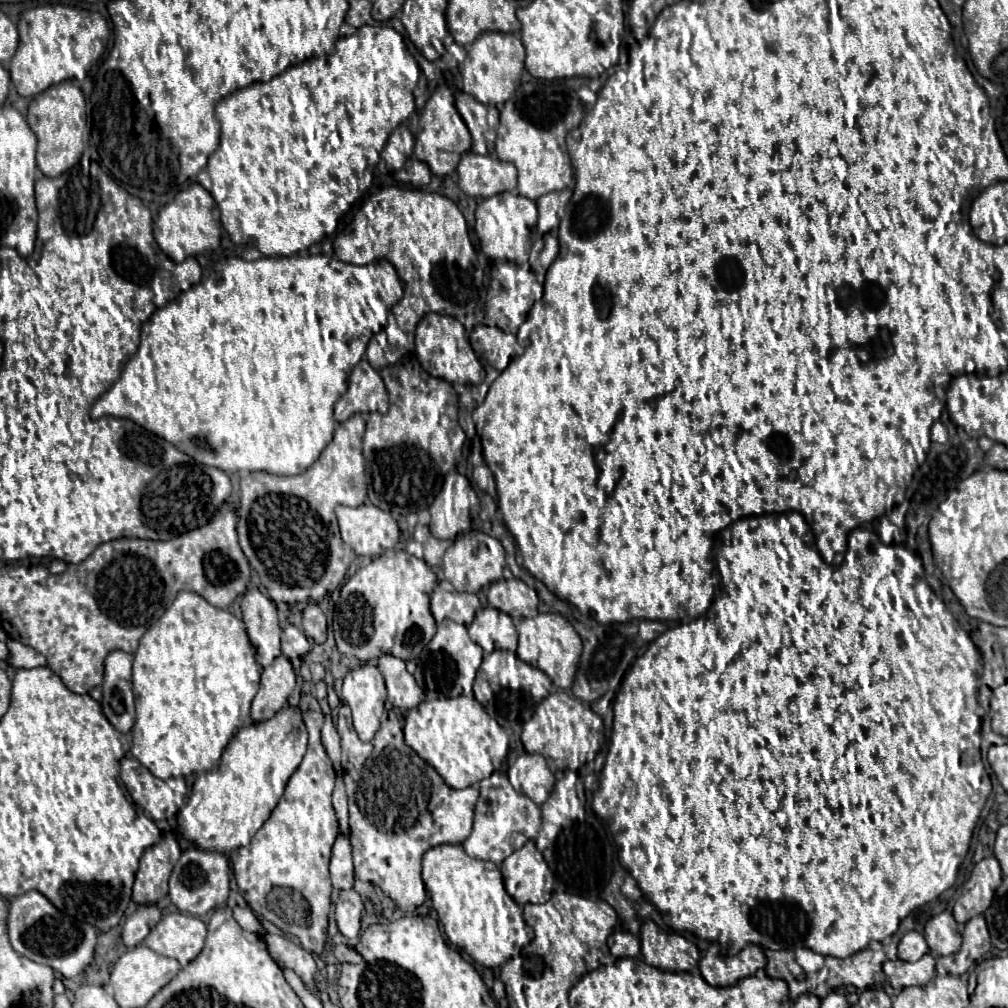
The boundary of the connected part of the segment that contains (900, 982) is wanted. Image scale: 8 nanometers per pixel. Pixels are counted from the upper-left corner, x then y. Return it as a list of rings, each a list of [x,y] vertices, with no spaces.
[[[925,954],[917,962],[889,960],[883,964],[883,972],[895,990],[907,986],[925,986],[935,976],[935,960],[929,954]]]

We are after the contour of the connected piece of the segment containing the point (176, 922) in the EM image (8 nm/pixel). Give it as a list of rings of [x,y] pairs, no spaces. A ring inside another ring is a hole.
[[[173,912],[159,920],[143,944],[161,956],[179,960],[181,966],[187,966],[201,952],[205,934],[207,928],[197,916]]]

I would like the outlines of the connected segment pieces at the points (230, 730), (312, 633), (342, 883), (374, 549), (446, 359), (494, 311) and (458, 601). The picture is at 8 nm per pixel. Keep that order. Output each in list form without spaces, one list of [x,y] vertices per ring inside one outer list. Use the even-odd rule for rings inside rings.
[[[179,592],[171,608],[145,632],[145,636],[139,642],[139,648],[135,652],[133,660],[133,694],[135,694],[135,710],[137,710],[137,720],[133,726],[133,744],[131,744],[131,754],[153,774],[159,776],[161,780],[167,780],[171,776],[187,776],[187,774],[199,774],[211,770],[211,766],[219,760],[225,744],[229,738],[241,728],[251,722],[251,702],[259,690],[259,664],[255,660],[255,650],[249,644],[249,638],[245,634],[245,624],[235,618],[231,612],[221,610],[211,606],[203,596],[195,592]]]
[[[311,602],[303,610],[303,630],[305,630],[307,638],[315,640],[317,644],[325,642],[325,636],[327,636],[327,620],[325,620],[325,614],[319,608],[319,604]]]
[[[337,836],[337,842],[333,844],[333,856],[331,856],[331,882],[337,890],[353,888],[353,862],[351,862],[351,844],[345,836]]]
[[[363,504],[357,508],[337,506],[335,514],[337,514],[343,542],[349,544],[359,556],[379,556],[379,554],[387,552],[389,548],[393,548],[399,540],[399,526],[393,520],[393,516],[389,512],[373,506],[373,504]]]
[[[429,312],[421,318],[415,330],[415,354],[423,368],[437,378],[443,378],[447,382],[459,382],[459,384],[481,384],[485,378],[483,366],[479,364],[463,324],[453,316],[441,316],[435,312]]]
[[[508,261],[495,265],[491,272],[491,282],[485,304],[486,322],[483,323],[515,334],[517,328],[525,322],[527,312],[533,306],[533,302],[542,298],[543,290],[543,284],[537,281],[528,265],[517,265]]]
[[[438,581],[433,588],[433,594],[431,594],[431,614],[433,614],[433,620],[435,620],[435,629],[437,634],[437,626],[445,620],[445,618],[451,618],[453,622],[457,624],[465,624],[469,626],[477,608],[479,608],[479,598],[475,594],[469,594],[469,592],[457,592],[449,582]]]

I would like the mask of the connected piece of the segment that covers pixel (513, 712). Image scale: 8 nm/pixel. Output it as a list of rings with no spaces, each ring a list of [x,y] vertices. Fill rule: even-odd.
[[[491,652],[489,656],[483,658],[475,678],[473,693],[477,701],[479,701],[477,694],[491,692],[489,686],[495,692],[495,704],[497,704],[499,714],[505,716],[507,720],[513,720],[513,722],[525,722],[525,720],[529,720],[533,716],[531,706],[539,704],[539,700],[543,700],[543,696],[549,694],[551,680],[547,678],[545,672],[541,672],[539,668],[533,668],[533,666],[521,662],[511,652]]]

